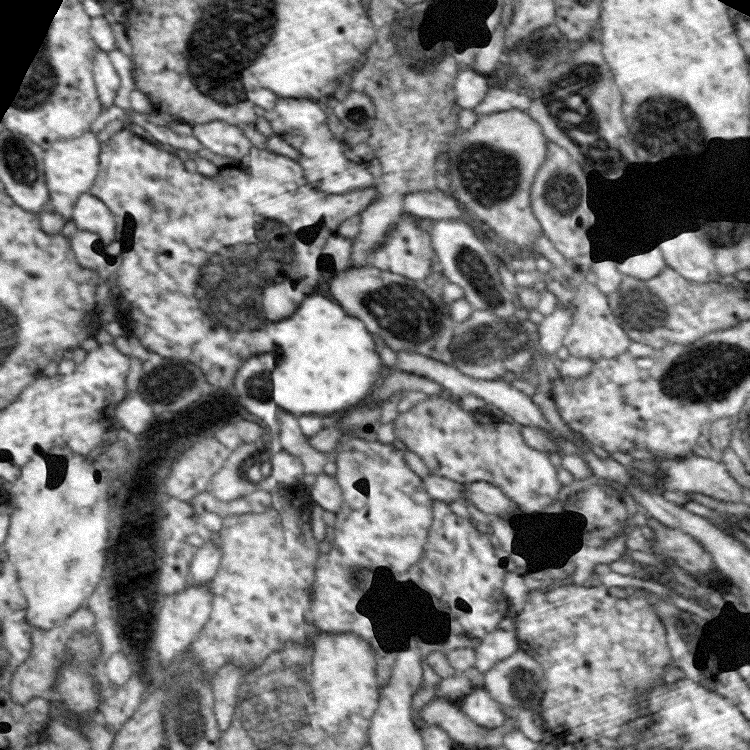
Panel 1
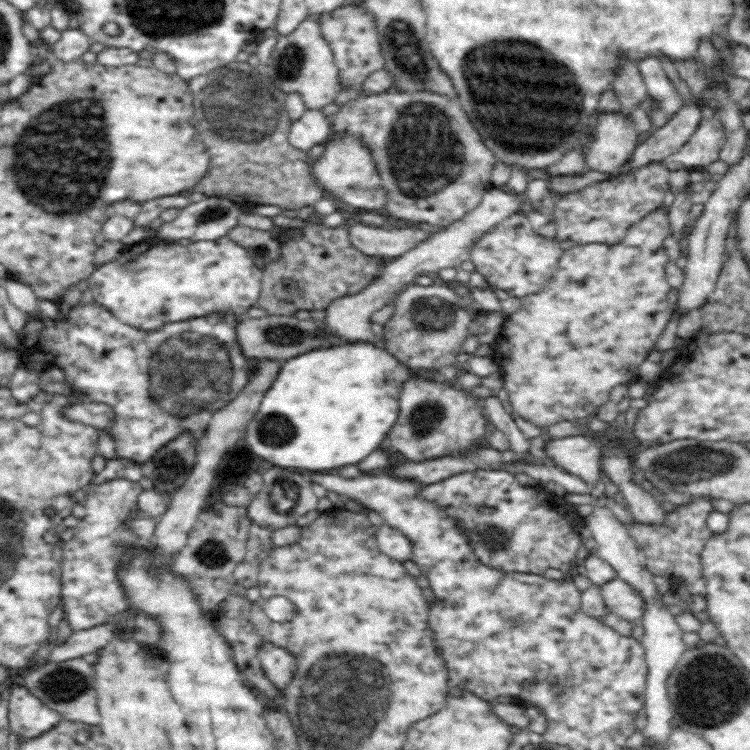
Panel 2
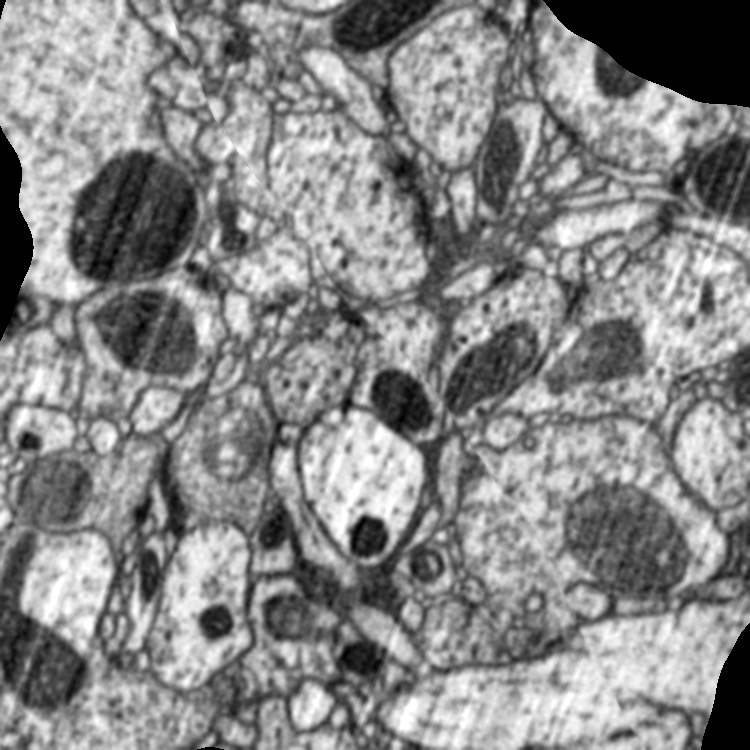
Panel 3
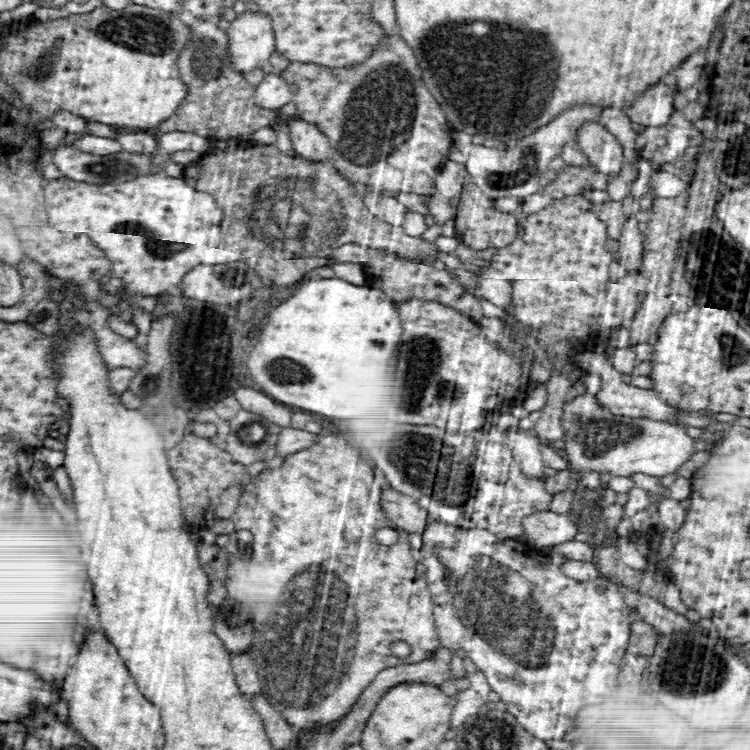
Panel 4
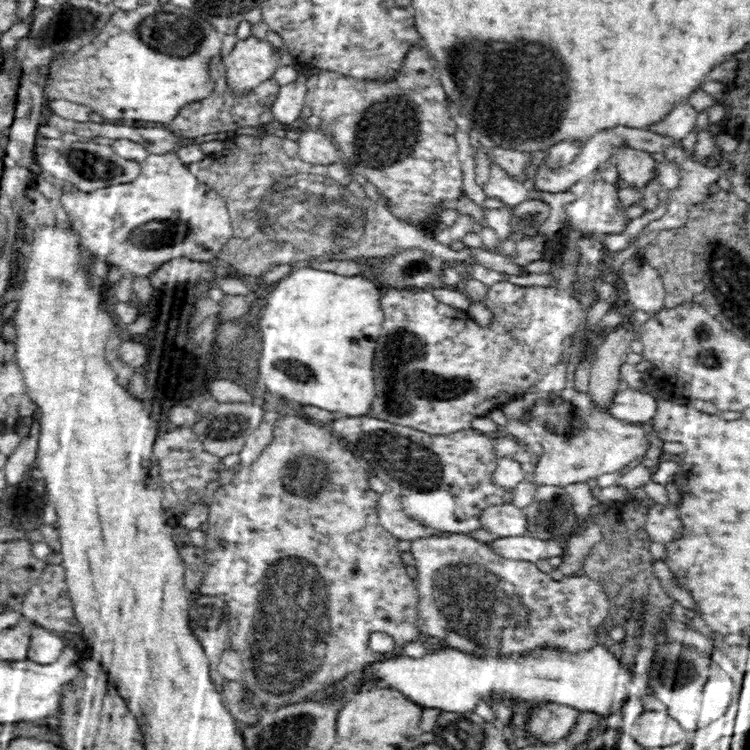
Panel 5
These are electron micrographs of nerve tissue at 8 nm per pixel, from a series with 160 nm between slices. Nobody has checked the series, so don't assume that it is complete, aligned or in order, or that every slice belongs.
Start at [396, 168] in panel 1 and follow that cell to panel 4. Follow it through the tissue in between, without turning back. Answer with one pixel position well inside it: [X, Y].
[220, 105]

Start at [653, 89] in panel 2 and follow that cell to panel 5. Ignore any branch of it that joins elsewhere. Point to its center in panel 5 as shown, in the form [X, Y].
[681, 122]

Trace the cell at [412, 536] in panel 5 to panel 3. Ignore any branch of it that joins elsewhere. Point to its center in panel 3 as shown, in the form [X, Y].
[501, 432]

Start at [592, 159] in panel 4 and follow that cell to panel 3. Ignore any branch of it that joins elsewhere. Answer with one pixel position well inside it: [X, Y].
[218, 140]

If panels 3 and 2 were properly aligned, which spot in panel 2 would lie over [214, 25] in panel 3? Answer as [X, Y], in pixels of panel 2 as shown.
[711, 153]

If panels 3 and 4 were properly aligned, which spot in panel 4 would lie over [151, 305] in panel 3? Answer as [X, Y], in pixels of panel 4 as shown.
[411, 102]

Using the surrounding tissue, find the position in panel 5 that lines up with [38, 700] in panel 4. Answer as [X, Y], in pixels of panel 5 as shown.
[21, 697]

